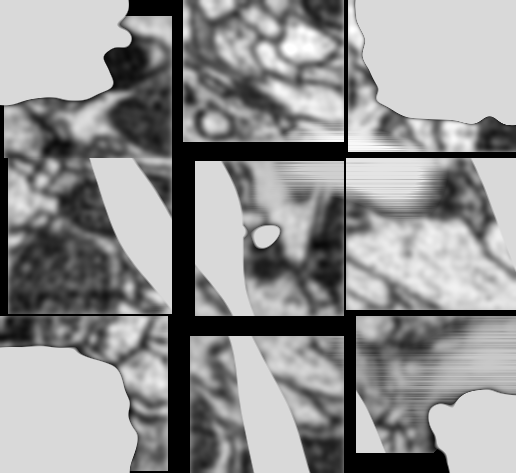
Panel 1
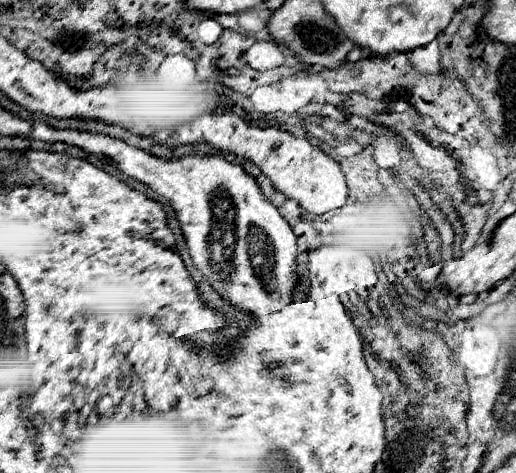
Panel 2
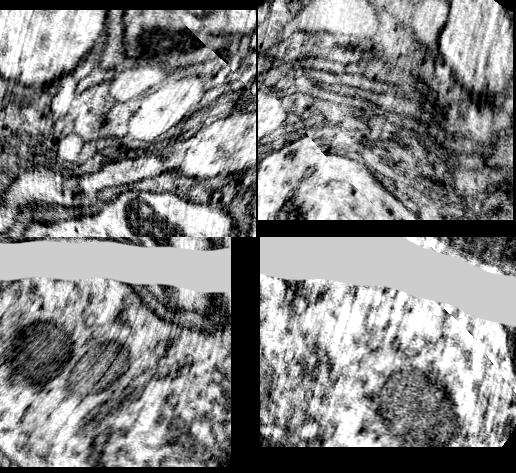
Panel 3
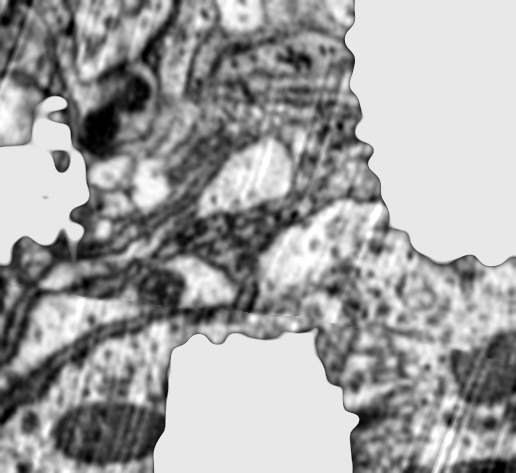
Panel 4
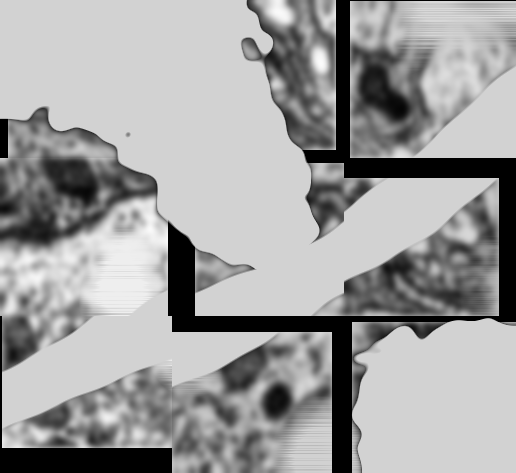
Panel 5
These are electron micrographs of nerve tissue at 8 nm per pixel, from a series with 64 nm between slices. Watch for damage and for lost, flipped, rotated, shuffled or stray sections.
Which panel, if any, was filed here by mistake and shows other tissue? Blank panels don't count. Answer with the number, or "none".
1

